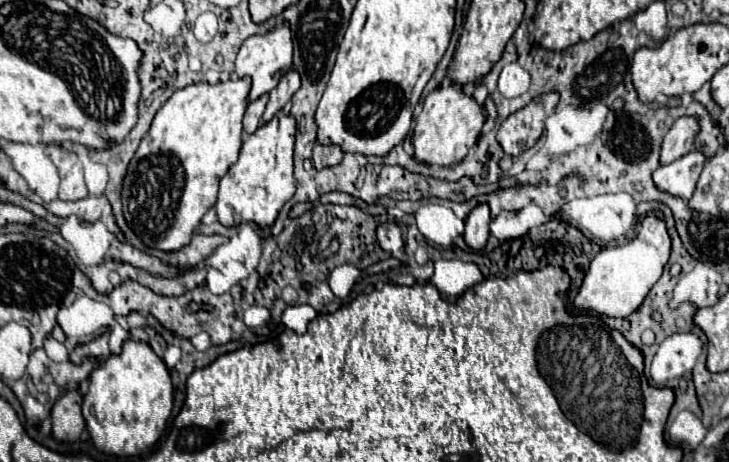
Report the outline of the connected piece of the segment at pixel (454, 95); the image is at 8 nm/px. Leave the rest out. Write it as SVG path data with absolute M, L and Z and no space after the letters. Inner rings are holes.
M459 87L433 89L423 101L423 111L415 119L415 135L413 135L415 159L443 167L459 163L477 143L483 123L485 123L483 107L473 97L465 95Z

